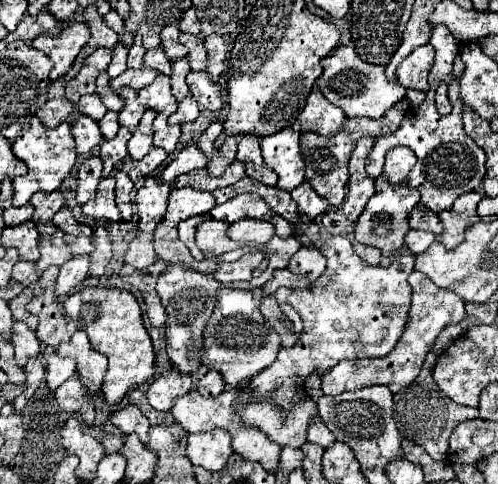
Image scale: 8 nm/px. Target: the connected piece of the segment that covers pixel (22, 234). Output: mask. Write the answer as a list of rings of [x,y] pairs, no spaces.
[[[27,221],[17,227],[5,227],[1,241],[3,241],[5,249],[15,247],[23,261],[37,261],[39,259],[39,249],[37,249],[39,233],[37,233],[37,227],[33,221]]]

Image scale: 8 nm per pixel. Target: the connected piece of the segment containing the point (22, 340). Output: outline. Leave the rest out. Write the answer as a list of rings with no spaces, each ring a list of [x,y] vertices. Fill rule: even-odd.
[[[17,321],[13,325],[11,343],[15,347],[15,361],[19,367],[25,367],[31,357],[37,357],[41,353],[41,343],[37,341],[35,331],[27,329],[27,325],[23,325],[23,321]]]

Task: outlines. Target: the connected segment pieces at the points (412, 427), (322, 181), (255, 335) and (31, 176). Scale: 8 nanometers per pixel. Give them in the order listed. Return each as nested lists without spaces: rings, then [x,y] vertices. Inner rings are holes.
[[[469,315],[469,317],[467,317],[465,321],[461,321],[459,325],[445,327],[445,329],[439,333],[439,337],[437,337],[433,349],[429,351],[427,361],[425,361],[423,371],[419,373],[419,377],[417,377],[407,389],[403,389],[403,391],[399,391],[397,395],[393,395],[393,403],[395,403],[395,407],[393,407],[393,419],[395,419],[397,427],[399,427],[399,433],[401,433],[405,439],[409,439],[409,441],[421,445],[421,447],[423,447],[433,459],[437,459],[437,461],[441,461],[441,459],[447,457],[451,431],[453,431],[461,421],[477,419],[477,417],[479,417],[479,411],[477,411],[475,407],[461,407],[461,405],[457,405],[455,401],[447,399],[447,397],[443,395],[443,391],[435,385],[431,371],[433,371],[433,367],[435,367],[437,357],[447,349],[447,345],[451,345],[459,335],[463,335],[467,329],[471,329],[471,327],[475,327],[475,325],[477,325],[477,317],[475,317],[475,315]]]
[[[407,99],[399,101],[395,107],[391,107],[381,119],[367,119],[367,117],[345,117],[341,131],[337,131],[333,137],[327,135],[319,135],[315,131],[301,131],[299,135],[299,147],[301,147],[301,155],[305,161],[305,179],[311,183],[311,187],[325,197],[331,205],[341,205],[343,197],[345,197],[345,185],[349,179],[348,164],[351,153],[355,148],[357,141],[361,137],[367,135],[383,135],[383,133],[393,133],[399,125],[401,119],[407,111],[409,103]]]
[[[277,269],[273,277],[257,289],[229,289],[221,287],[217,293],[217,305],[203,329],[203,357],[201,363],[209,369],[221,373],[227,387],[237,387],[243,379],[255,377],[259,371],[269,367],[279,353],[279,339],[267,321],[259,313],[259,303],[265,295],[275,293],[279,287],[291,289],[309,289],[313,283],[305,277],[291,273],[289,269]]]
[[[33,117],[31,119],[31,125],[27,129],[21,129],[15,143],[13,143],[13,155],[17,159],[21,159],[29,173],[25,177],[17,177],[13,179],[13,191],[15,191],[15,197],[13,197],[13,207],[23,207],[29,203],[31,195],[37,193],[37,191],[43,191],[43,193],[51,193],[55,191],[61,181],[69,175],[69,171],[73,169],[75,165],[75,141],[71,137],[71,129],[67,123],[61,123],[59,127],[55,129],[47,129],[43,127],[43,123]]]

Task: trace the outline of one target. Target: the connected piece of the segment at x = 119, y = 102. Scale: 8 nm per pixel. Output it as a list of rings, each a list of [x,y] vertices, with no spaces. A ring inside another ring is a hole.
[[[99,73],[99,77],[97,77],[97,95],[99,95],[99,99],[103,101],[103,105],[107,107],[107,109],[111,109],[111,111],[115,111],[115,113],[119,113],[119,109],[123,109],[123,99],[109,87],[109,77],[107,77],[107,73]]]

